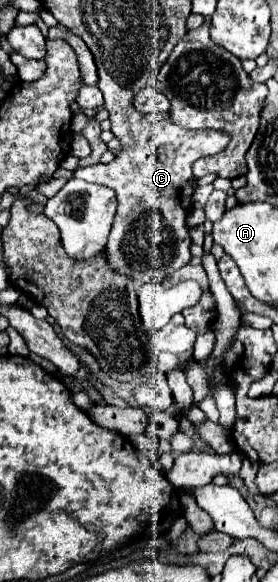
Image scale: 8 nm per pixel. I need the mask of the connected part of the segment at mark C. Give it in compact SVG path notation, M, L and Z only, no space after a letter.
M160 120L150 126L146 140L140 138L132 146L120 148L120 154L114 152L114 162L74 170L74 178L116 190L118 212L106 244L108 260L116 272L136 278L136 284L144 284L148 280L140 280L140 274L154 276L160 270L172 274L190 262L192 240L184 220L192 208L192 194L196 190L192 164L202 156L222 152L228 142L230 136L218 130L184 130L170 120Z

